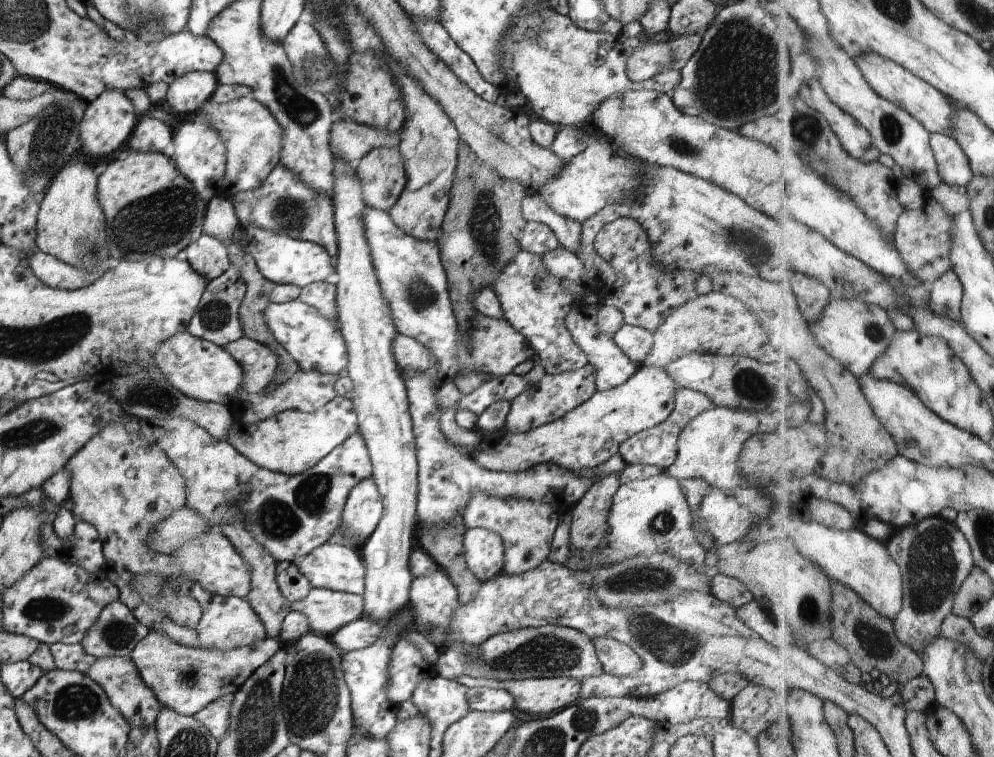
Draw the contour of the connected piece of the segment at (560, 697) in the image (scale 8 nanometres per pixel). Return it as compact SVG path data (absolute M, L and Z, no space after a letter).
M452 676L444 678L454 680L454 682L458 682L468 688L489 687L504 689L512 695L514 708L526 712L526 714L532 714L534 717L538 716L538 714L552 714L558 712L567 706L576 704L576 702L582 698L580 696L582 681L572 677L540 677L519 681L472 678L471 676Z

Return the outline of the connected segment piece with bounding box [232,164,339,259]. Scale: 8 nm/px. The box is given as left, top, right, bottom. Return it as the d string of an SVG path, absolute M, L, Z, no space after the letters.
M279 164L264 179L259 189L239 192L232 201L241 225L252 222L276 234L312 240L323 246L333 259L338 256L337 232L333 219L334 203L329 197L307 187L298 177Z

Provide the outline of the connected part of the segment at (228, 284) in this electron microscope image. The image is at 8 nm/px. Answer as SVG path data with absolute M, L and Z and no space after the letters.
M231 264L224 274L215 278L214 282L204 289L200 304L188 323L187 331L196 338L213 342L221 347L242 338L243 328L239 319L239 306L244 298L245 290L246 283L243 278L240 278L238 269Z

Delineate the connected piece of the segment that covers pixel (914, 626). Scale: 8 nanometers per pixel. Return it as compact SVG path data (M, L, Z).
M940 515L927 518L919 525L905 527L889 544L905 574L905 609L895 620L899 637L924 656L930 643L941 636L944 623L955 612L964 583L975 572L975 550L956 521Z

